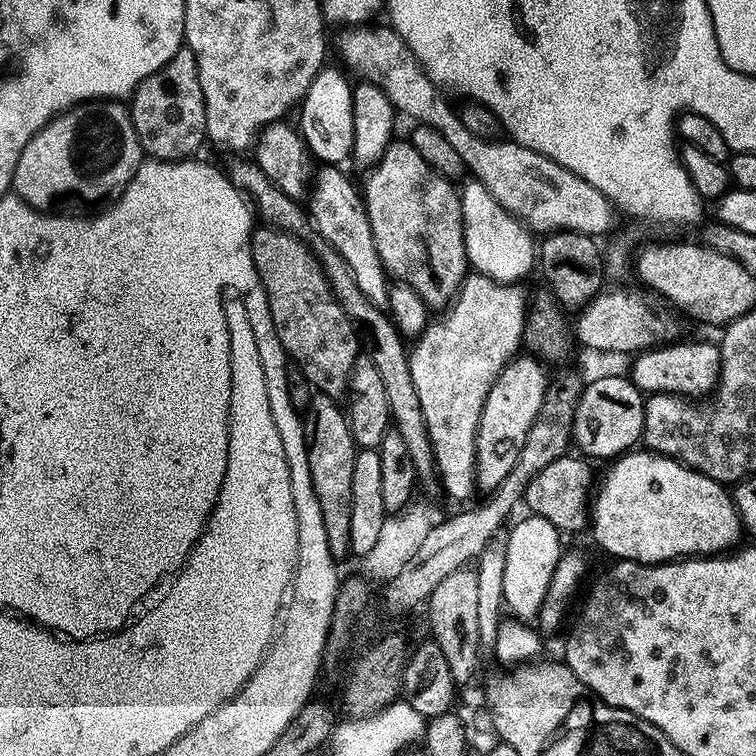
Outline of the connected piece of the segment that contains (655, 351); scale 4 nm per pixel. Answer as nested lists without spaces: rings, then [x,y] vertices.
[[[688,340],[685,344],[668,344],[665,348],[653,346],[647,350],[641,351],[635,357],[630,371],[630,379],[634,386],[645,394],[654,392],[670,392],[673,396],[682,396],[685,398],[700,398],[696,396],[707,397],[715,389],[720,381],[720,349],[715,343],[708,340]]]

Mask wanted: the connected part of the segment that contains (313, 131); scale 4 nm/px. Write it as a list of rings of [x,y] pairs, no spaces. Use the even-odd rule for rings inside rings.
[[[325,66],[310,82],[308,92],[298,105],[300,124],[298,131],[308,144],[309,153],[324,166],[340,166],[351,157],[354,146],[354,110],[352,109],[353,85],[336,68]]]

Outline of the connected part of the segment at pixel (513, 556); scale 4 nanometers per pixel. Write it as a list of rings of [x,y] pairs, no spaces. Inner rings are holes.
[[[524,514],[524,517],[509,530],[504,540],[507,572],[502,577],[503,603],[513,617],[532,622],[540,615],[540,605],[548,591],[554,570],[558,566],[562,549],[562,534],[546,518]]]

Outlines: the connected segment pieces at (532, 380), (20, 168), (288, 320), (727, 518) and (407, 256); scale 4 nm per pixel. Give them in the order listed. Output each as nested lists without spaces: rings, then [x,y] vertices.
[[[520,354],[508,361],[498,374],[490,394],[482,406],[482,418],[478,422],[476,435],[476,487],[484,494],[491,494],[510,474],[514,462],[518,462],[518,450],[542,410],[544,395],[550,383],[550,376],[544,373],[545,365],[535,355]]]
[[[119,99],[85,100],[82,104],[75,104],[73,108],[67,108],[59,116],[53,116],[49,124],[42,126],[42,130],[38,130],[38,134],[34,134],[30,138],[30,142],[26,142],[22,154],[18,154],[18,162],[14,166],[14,174],[12,175],[11,191],[38,212],[52,212],[55,210],[60,214],[92,214],[114,203],[124,193],[126,186],[136,177],[136,171],[142,163],[142,149],[140,140],[137,138],[136,131],[132,125],[132,113],[125,105],[123,108],[120,104],[123,103]]]
[[[260,226],[252,234],[252,261],[256,267],[256,279],[259,287],[263,288],[268,296],[270,314],[274,322],[274,330],[278,330],[278,338],[282,342],[289,361],[306,374],[317,393],[340,398],[345,395],[350,384],[352,363],[356,361],[356,332],[353,321],[344,313],[344,307],[337,300],[332,288],[324,277],[311,247],[301,237],[293,232],[286,232],[283,228]]]
[[[629,450],[623,455],[615,457],[611,461],[612,469],[608,472],[608,477],[600,484],[600,489],[595,489],[594,499],[590,504],[590,529],[592,536],[612,555],[616,560],[633,560],[639,564],[666,564],[670,560],[683,560],[685,558],[695,558],[698,556],[715,556],[717,554],[727,553],[735,549],[741,543],[742,525],[740,516],[736,512],[736,501],[730,495],[729,489],[716,480],[706,478],[706,474],[696,472],[693,468],[687,468],[669,456],[658,456],[654,452],[647,450]]]
[[[400,138],[393,139],[367,176],[368,181],[362,184],[362,195],[364,207],[368,210],[368,221],[374,230],[380,265],[389,277],[396,276],[392,278],[410,285],[429,310],[447,309],[470,272],[457,185],[452,185],[455,183],[449,177],[432,168],[407,139]]]

